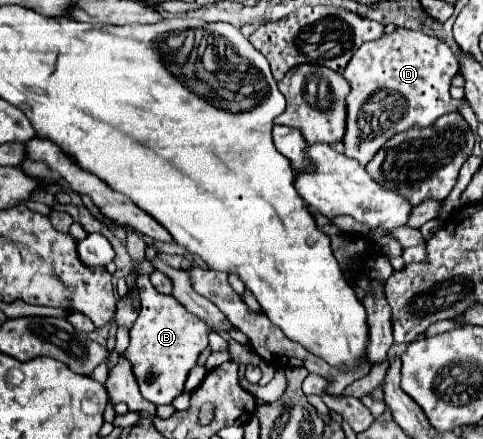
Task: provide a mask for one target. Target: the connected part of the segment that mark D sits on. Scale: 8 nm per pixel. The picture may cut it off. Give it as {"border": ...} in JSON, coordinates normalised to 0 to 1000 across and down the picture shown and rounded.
{"border":[[[818,66],[789,89],[752,98],[706,166],[727,194],[714,308],[706,317],[714,358],[739,362],[739,371],[756,380],[814,308],[859,285],[888,289],[913,262],[954,253],[963,226],[938,226],[930,212],[934,175],[946,157],[946,134],[930,103],[872,71]]]}

